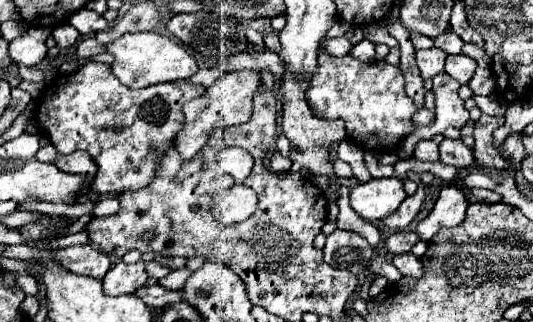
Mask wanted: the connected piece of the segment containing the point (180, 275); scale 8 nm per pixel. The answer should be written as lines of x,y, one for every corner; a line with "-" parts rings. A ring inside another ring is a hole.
182,267
182,269
174,269
170,271
164,279
160,279
158,283
160,285
166,285
166,289
178,289
178,287
184,287
188,277
192,275
192,271
188,267

